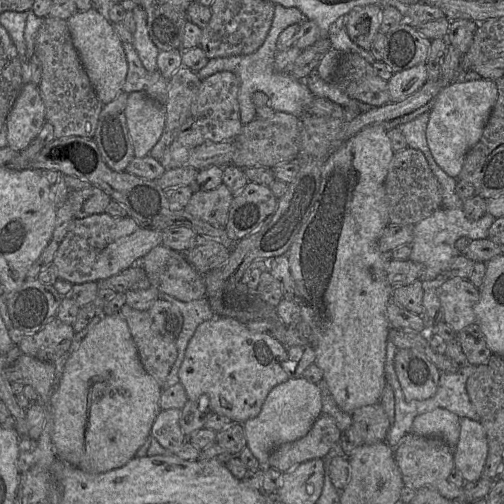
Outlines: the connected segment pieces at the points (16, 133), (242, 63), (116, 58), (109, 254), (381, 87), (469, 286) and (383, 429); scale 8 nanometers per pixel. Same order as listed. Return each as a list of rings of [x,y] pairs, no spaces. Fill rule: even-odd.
[[[34,83],[24,84],[7,116],[8,146],[15,151],[25,149],[41,131],[45,118],[45,106]]]
[[[276,4],[271,27],[263,44],[252,54],[209,59],[207,64],[197,71],[201,80],[222,71],[234,73],[239,78],[237,100],[239,104],[240,121],[243,125],[256,118],[252,95],[256,91],[265,93],[269,98],[269,106],[274,112],[285,112],[296,116],[303,116],[307,107],[315,97],[304,80],[298,80],[291,74],[278,72],[274,67],[277,52],[277,39],[280,33],[292,24],[302,24],[306,19],[304,14],[295,7],[284,7]]]
[[[94,9],[78,11],[67,19],[67,23],[73,44],[98,99],[104,105],[113,101],[123,91],[128,71],[123,42],[116,34],[113,23]]]
[[[107,213],[75,218],[60,242],[53,264],[58,277],[74,284],[99,282],[133,266],[162,242],[162,231],[138,224],[132,217],[113,217]]]
[[[342,53],[334,84],[349,98],[369,106],[389,103],[388,81],[380,78],[372,65],[356,53]]]
[[[442,278],[437,293],[441,303],[442,320],[455,332],[476,322],[475,305],[479,299],[479,288],[468,279]]]
[[[380,402],[356,409],[351,417],[365,445],[385,442],[391,424]]]

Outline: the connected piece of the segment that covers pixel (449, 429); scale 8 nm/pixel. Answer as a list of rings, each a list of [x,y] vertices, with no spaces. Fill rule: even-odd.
[[[436,408],[418,415],[412,424],[412,432],[424,437],[437,437],[451,449],[458,443],[460,417],[445,408]]]

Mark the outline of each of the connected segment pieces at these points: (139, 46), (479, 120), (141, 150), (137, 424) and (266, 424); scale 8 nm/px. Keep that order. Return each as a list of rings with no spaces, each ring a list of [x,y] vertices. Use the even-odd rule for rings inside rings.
[[[136,2],[132,13],[136,22],[133,33],[133,45],[137,54],[148,72],[157,70],[157,56],[160,50],[151,41],[147,29],[147,14]]]
[[[452,81],[434,99],[426,128],[426,139],[433,158],[452,178],[457,178],[468,151],[480,140],[498,96],[494,81]]]
[[[131,92],[127,97],[125,115],[134,156],[142,158],[149,154],[164,133],[163,105],[144,92]]]
[[[118,313],[113,315],[106,315],[101,319],[82,340],[77,350],[75,350],[67,360],[64,371],[56,389],[50,397],[50,405],[53,412],[53,429],[52,429],[52,442],[57,454],[58,459],[64,463],[73,465],[85,472],[92,474],[104,473],[125,465],[128,461],[136,457],[137,450],[146,442],[150,436],[151,427],[161,411],[159,407],[159,400],[162,393],[162,387],[156,380],[150,376],[143,368],[137,347],[132,338],[128,324],[125,319]]]
[[[303,377],[291,378],[275,386],[267,395],[260,413],[252,419],[243,423],[247,440],[247,447],[258,459],[261,470],[267,470],[271,452],[278,446],[296,441],[304,437],[313,426],[316,419],[322,414],[321,392],[317,384],[310,383]]]

